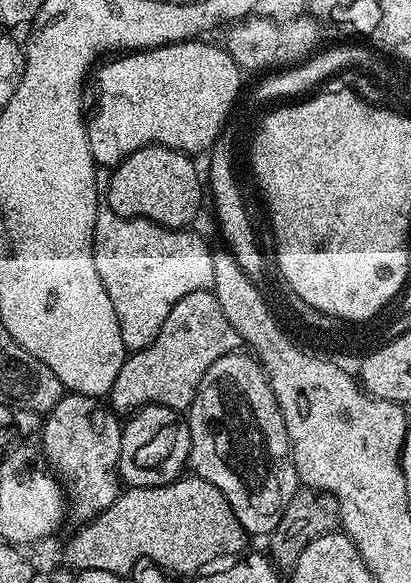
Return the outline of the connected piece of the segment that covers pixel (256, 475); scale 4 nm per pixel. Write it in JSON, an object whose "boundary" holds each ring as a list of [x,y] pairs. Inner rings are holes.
{"boundary":[[[237,349],[218,357],[218,361],[206,369],[206,377],[202,377],[198,385],[192,406],[187,408],[190,429],[188,467],[196,470],[193,471],[195,478],[210,481],[210,485],[220,490],[245,533],[252,537],[267,537],[272,534],[274,525],[278,525],[284,506],[296,495],[298,480],[282,409],[278,409],[278,401],[264,376],[264,368],[251,354],[243,355],[242,352]]]}

